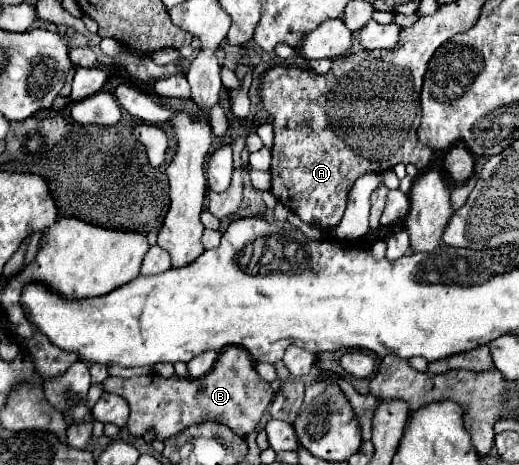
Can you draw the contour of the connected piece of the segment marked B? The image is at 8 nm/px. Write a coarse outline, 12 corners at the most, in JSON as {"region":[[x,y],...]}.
{"region":[[240,346],[202,378],[110,376],[126,428],[162,442],[200,422],[246,438],[274,400]]}

